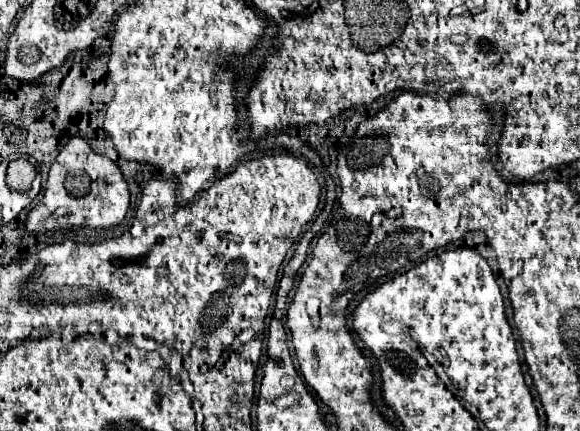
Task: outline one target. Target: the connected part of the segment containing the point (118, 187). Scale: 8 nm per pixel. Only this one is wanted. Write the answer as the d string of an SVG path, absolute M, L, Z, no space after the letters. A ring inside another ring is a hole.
M71 138L71 142L59 152L49 180L45 184L43 200L29 212L27 230L47 232L67 226L89 226L89 228L109 228L119 224L129 208L129 188L117 166L117 162L109 158L99 158L87 140ZM65 200L65 202L63 202Z

